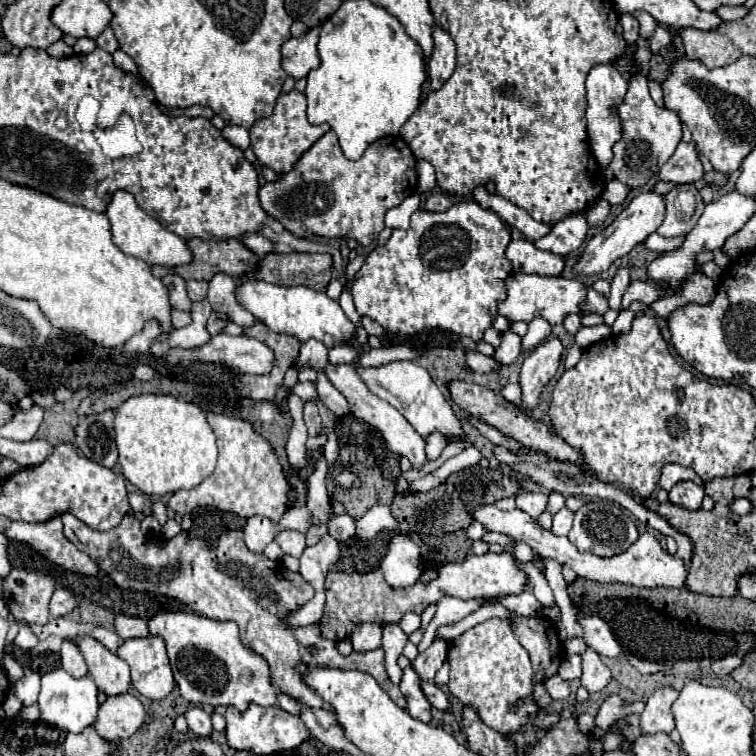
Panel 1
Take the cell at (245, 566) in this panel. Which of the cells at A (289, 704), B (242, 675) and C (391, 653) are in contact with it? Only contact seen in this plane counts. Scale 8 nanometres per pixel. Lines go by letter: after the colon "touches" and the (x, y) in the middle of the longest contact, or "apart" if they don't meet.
A: touches (288, 695)
B: touches (241, 640)
C: touches (385, 668)

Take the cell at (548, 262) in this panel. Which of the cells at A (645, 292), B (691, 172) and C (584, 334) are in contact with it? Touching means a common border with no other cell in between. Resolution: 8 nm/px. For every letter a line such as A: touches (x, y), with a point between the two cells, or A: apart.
A: apart
B: apart
C: apart

